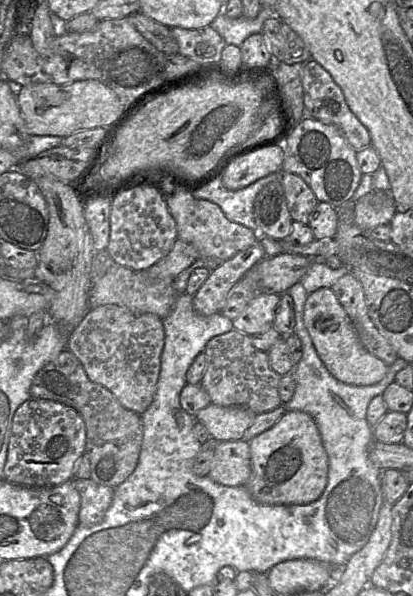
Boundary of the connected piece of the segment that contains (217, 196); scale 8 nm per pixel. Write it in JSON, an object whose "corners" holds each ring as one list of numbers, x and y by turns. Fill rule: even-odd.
{"corners":[[281,169,281,171,271,173,239,190,226,189,221,178,218,178,193,192,192,195,196,199,206,200,218,205,229,221,256,231,253,212,254,200,266,185,273,181,281,182,283,173]]}

